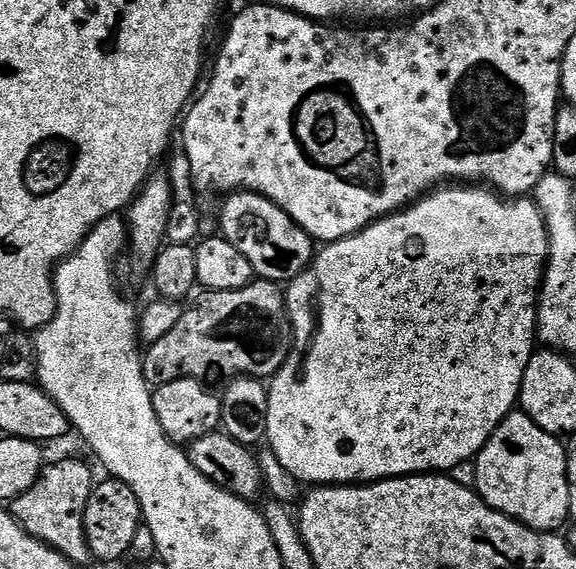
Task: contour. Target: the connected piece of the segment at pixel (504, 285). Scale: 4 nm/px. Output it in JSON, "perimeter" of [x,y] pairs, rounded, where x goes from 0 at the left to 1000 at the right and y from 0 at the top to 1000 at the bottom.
{"perimeter":[[[764,327],[741,339],[705,366],[651,387],[641,399],[595,422],[576,422],[549,441],[547,455],[514,492],[503,494],[495,506],[498,557],[505,562],[509,617],[498,624],[498,634],[488,650],[469,663],[464,698],[467,728],[464,729],[464,763],[460,768],[467,787],[481,801],[495,826],[533,854],[564,851],[649,851],[653,844],[681,844],[684,837],[726,837],[729,833],[776,833],[795,814],[823,810],[832,793],[845,782],[849,770],[870,749],[877,733],[896,722],[905,685],[905,664],[911,664],[911,643],[918,643],[924,626],[932,617],[932,543],[936,540],[936,508],[943,497],[943,482],[950,467],[950,399],[934,359],[922,348],[875,348],[842,327]]]}

